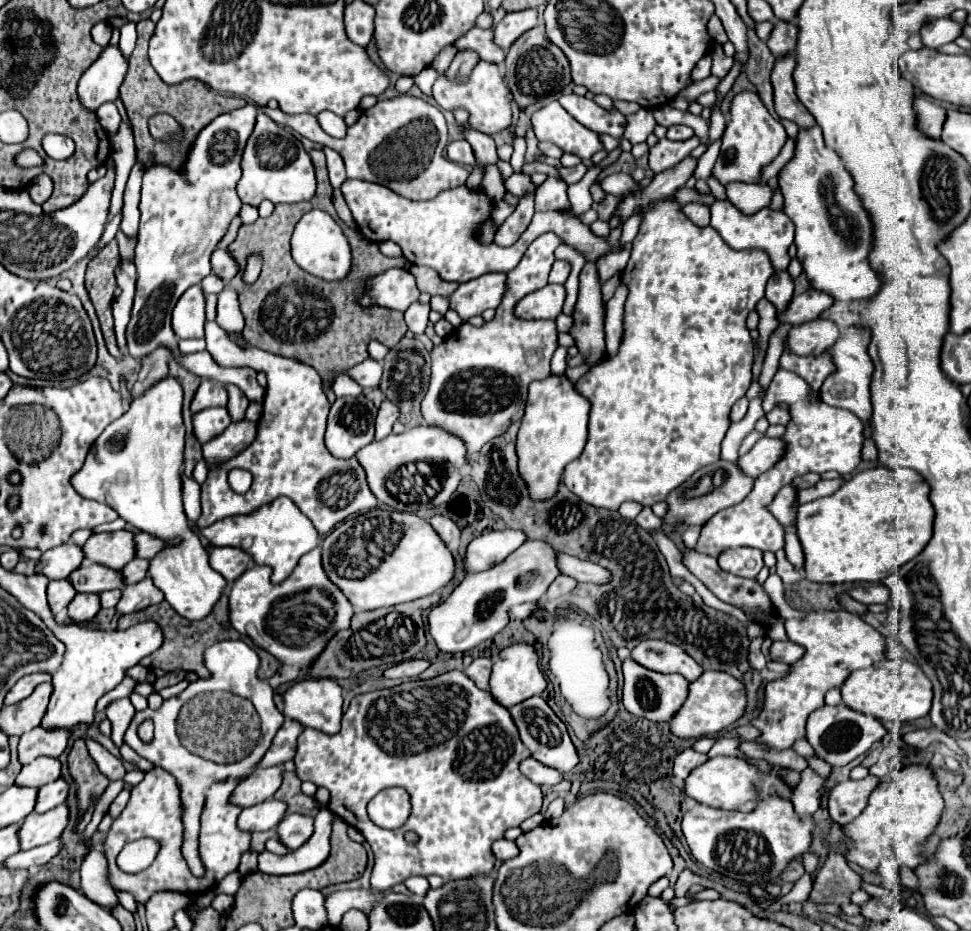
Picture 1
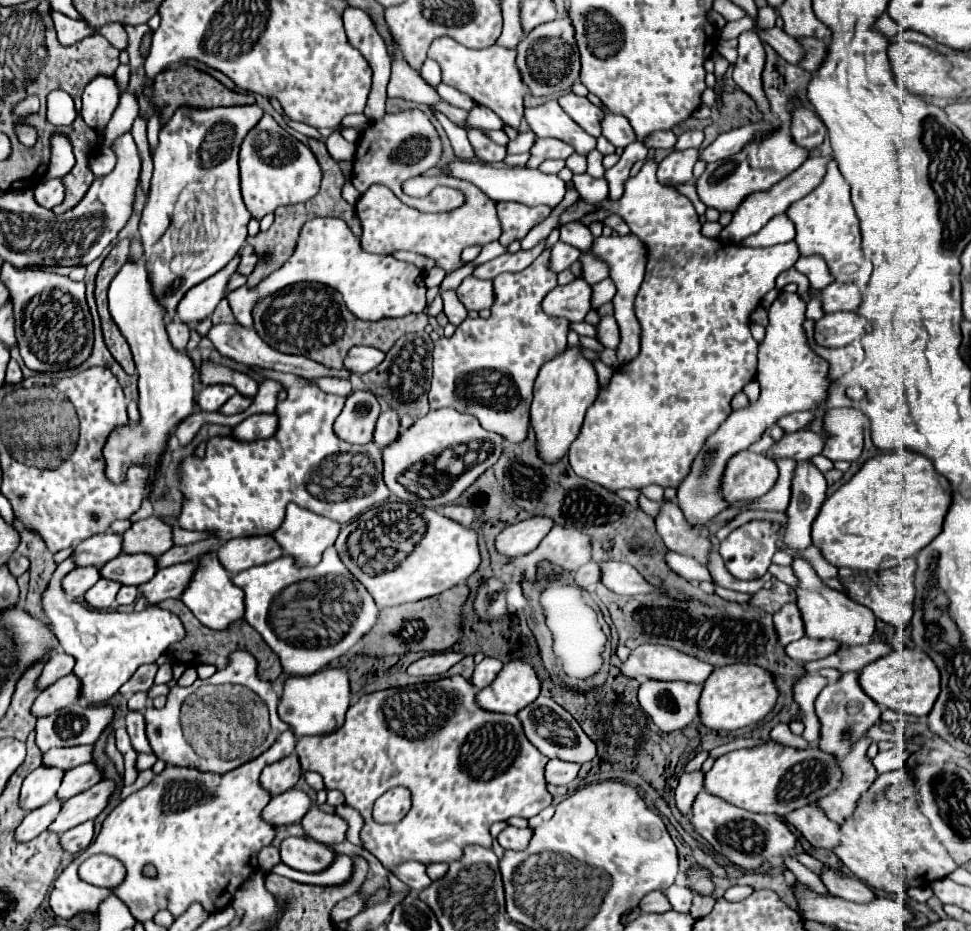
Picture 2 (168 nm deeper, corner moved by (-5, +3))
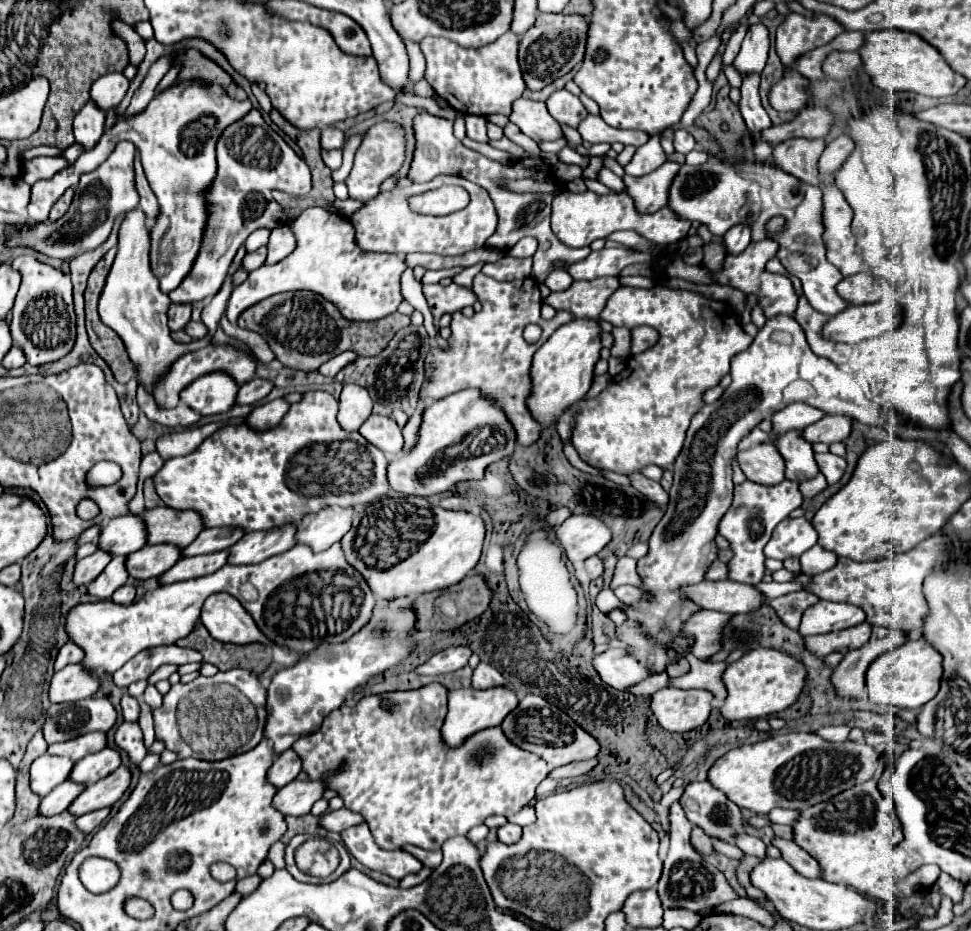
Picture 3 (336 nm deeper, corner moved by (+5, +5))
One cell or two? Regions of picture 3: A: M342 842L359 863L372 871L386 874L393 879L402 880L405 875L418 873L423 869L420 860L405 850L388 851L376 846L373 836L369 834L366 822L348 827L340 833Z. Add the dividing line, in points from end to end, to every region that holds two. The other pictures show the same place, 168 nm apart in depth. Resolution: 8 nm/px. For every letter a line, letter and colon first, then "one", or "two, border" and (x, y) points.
A: one

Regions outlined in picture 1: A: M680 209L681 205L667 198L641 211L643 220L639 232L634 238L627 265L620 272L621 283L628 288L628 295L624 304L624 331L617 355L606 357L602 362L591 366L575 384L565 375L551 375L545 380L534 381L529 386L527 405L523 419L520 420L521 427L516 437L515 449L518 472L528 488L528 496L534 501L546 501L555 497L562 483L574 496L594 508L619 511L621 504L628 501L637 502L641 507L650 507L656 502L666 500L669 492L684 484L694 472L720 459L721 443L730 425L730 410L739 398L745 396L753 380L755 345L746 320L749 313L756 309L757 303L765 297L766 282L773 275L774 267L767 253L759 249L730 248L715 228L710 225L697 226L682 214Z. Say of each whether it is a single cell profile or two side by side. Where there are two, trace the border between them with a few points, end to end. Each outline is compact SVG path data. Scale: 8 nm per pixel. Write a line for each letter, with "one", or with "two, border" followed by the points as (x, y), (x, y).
A: two, border (574, 384), (573, 388), (589, 403), (587, 438), (580, 454), (562, 471), (562, 482)

